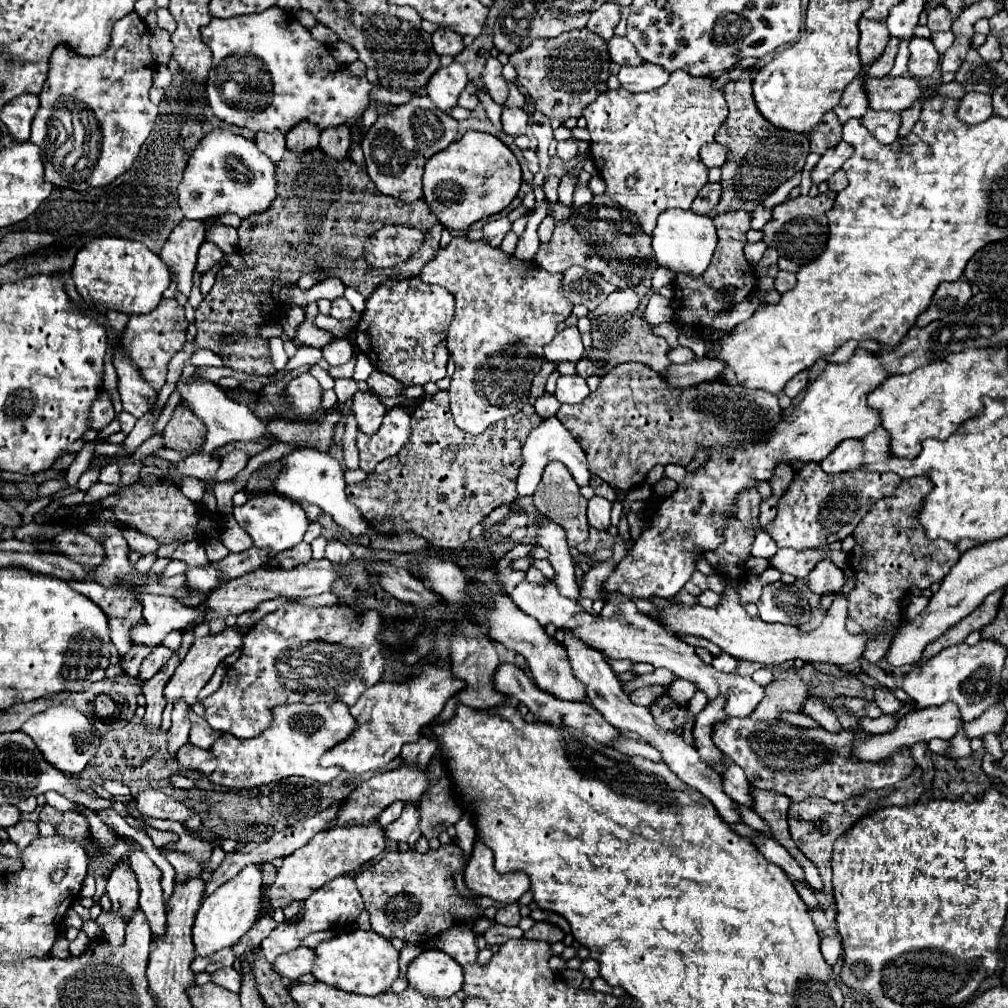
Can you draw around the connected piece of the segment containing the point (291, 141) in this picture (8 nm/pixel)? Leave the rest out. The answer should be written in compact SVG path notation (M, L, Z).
M301 121L287 133L287 149L303 153L319 143L319 129L311 121Z

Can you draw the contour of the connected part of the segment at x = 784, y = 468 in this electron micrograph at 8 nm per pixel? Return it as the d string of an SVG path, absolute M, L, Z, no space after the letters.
M781 463L781 465L775 467L773 477L769 479L769 485L771 485L771 489L773 489L773 495L781 497L781 495L785 493L785 489L789 487L789 483L791 483L791 479L793 479L793 473L795 473L793 467L787 465L787 463Z

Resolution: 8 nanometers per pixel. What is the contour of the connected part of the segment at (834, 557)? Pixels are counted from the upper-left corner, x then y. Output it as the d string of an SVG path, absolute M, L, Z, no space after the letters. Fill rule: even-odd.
M779 549L771 557L771 565L783 573L791 573L797 579L805 579L809 571L817 565L817 561L831 559L839 569L845 567L847 555L835 549L807 549L807 551L793 551L793 549Z

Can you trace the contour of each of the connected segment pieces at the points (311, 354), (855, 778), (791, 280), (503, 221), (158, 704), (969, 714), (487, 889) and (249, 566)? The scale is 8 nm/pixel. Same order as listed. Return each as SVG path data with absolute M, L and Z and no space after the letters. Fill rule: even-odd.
M304 345L298 348L296 354L288 360L284 368L284 372L288 373L302 366L317 364L322 357L321 348L314 348Z
M731 717L713 725L713 743L727 753L747 775L749 783L759 789L769 789L787 795L791 801L803 801L807 797L825 797L833 803L845 801L867 789L891 787L913 769L913 757L909 747L899 749L893 757L881 763L863 763L851 759L851 743L863 737L861 729L841 733L829 733L825 729L805 729L783 721L765 723L749 717Z
M779 271L777 273L777 277L775 277L775 289L779 293L791 291L795 285L797 285L797 277L793 273L787 273L787 271Z
M501 217L497 221L491 221L491 223L485 223L483 225L483 241L493 245L493 247L499 247L505 233L511 229L511 221L507 217Z
M173 655L167 665L155 675L151 677L149 681L145 681L143 685L143 695L145 695L145 717L143 717L143 723L145 723L145 733L149 735L155 735L157 731L161 731L161 713L165 709L165 681L169 681L169 677L173 675L173 671L177 669L177 665L181 663L181 659L177 655Z
M981 639L977 645L959 643L943 649L937 657L925 661L921 667L911 667L905 673L903 691L923 709L953 701L961 709L963 721L977 719L991 705L997 703L1001 691L1001 671L1005 667L1007 647L995 639Z
M475 841L463 875L469 891L475 895L487 895L503 905L517 903L531 885L527 873L497 873L493 867L493 851L481 841Z
M249 549L249 551L243 551L243 553L229 553L221 563L219 563L219 569L223 573L227 573L229 579L235 579L235 577L241 577L253 569L259 569L263 567L261 561L265 561L265 549Z

